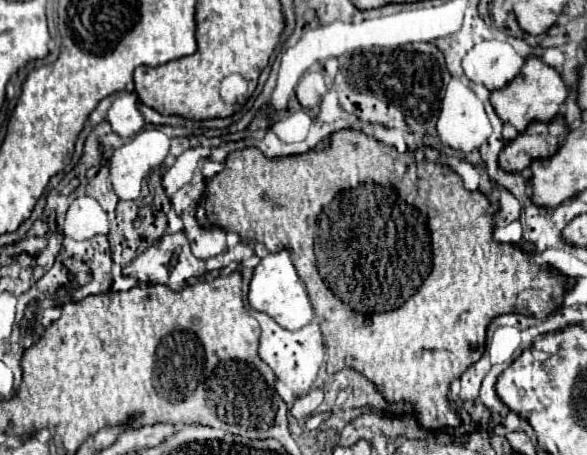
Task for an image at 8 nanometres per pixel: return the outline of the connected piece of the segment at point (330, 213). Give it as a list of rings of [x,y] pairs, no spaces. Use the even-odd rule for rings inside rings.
[[[343,130],[343,132],[337,132],[337,134],[335,134],[335,136],[329,136],[329,138],[327,138],[327,140],[323,140],[323,142],[321,142],[321,144],[319,144],[319,146],[317,146],[317,148],[315,148],[315,150],[311,150],[311,152],[307,152],[307,154],[299,154],[299,156],[287,156],[287,158],[275,158],[275,160],[267,160],[267,156],[263,156],[263,154],[261,154],[261,152],[259,152],[259,150],[257,150],[257,148],[245,148],[245,150],[239,150],[239,152],[233,152],[233,154],[229,154],[229,156],[227,156],[227,162],[225,162],[225,168],[223,168],[223,172],[219,172],[219,174],[215,174],[215,176],[213,176],[213,178],[211,178],[211,180],[209,180],[209,182],[207,182],[207,190],[205,190],[205,198],[203,198],[203,202],[201,202],[201,206],[203,206],[203,208],[205,208],[205,212],[207,212],[207,218],[209,218],[209,220],[211,220],[211,222],[213,222],[213,224],[217,224],[217,226],[219,226],[219,228],[223,228],[223,230],[227,230],[227,232],[229,232],[229,230],[231,230],[231,232],[237,232],[237,234],[239,234],[239,236],[241,236],[241,238],[243,238],[243,240],[257,240],[257,242],[261,242],[261,244],[263,244],[263,246],[265,246],[265,248],[267,248],[267,250],[269,250],[269,252],[279,252],[279,250],[283,250],[283,248],[287,248],[287,250],[289,250],[289,252],[291,252],[291,258],[293,258],[293,264],[295,264],[295,268],[297,268],[297,272],[299,272],[299,278],[301,278],[301,280],[303,280],[303,284],[305,284],[305,288],[307,288],[307,294],[309,294],[309,300],[311,300],[311,304],[313,304],[313,310],[315,310],[315,312],[321,312],[321,316],[323,316],[323,320],[321,320],[321,332],[323,332],[323,338],[325,338],[325,346],[327,346],[327,356],[329,356],[329,360],[327,360],[327,372],[329,372],[329,374],[335,374],[335,372],[339,372],[339,370],[343,370],[343,368],[353,368],[353,370],[357,370],[357,372],[359,372],[359,374],[363,374],[363,376],[365,376],[365,378],[369,378],[369,380],[371,380],[371,382],[373,382],[373,386],[375,386],[375,388],[377,388],[377,392],[381,392],[381,394],[383,394],[383,398],[385,398],[385,400],[389,400],[389,402],[405,402],[405,404],[411,404],[411,406],[413,406],[413,410],[415,410],[415,418],[417,418],[417,422],[419,422],[419,424],[421,424],[421,428],[425,428],[425,430],[437,430],[437,428],[443,428],[443,426],[459,426],[459,424],[461,424],[461,422],[459,422],[459,418],[457,418],[457,414],[455,414],[455,412],[453,412],[453,408],[451,408],[451,406],[449,406],[449,400],[447,400],[447,394],[449,394],[449,384],[451,384],[451,380],[453,380],[453,378],[459,378],[459,376],[461,376],[461,374],[463,374],[463,372],[465,372],[465,370],[467,370],[467,368],[469,368],[469,366],[471,366],[471,364],[475,364],[475,362],[477,362],[477,360],[479,360],[479,358],[481,358],[481,356],[483,356],[483,352],[485,352],[485,330],[487,330],[487,326],[489,326],[489,322],[491,322],[491,320],[493,320],[493,318],[495,318],[495,316],[499,316],[499,314],[507,314],[507,312],[513,312],[513,310],[515,310],[515,304],[517,304],[517,294],[519,294],[519,292],[523,292],[523,290],[527,290],[527,288],[539,288],[539,290],[541,290],[541,288],[547,288],[547,286],[551,286],[551,294],[553,294],[553,298],[555,298],[555,296],[563,296],[563,292],[565,292],[565,290],[567,290],[567,286],[565,286],[565,280],[563,280],[563,278],[559,278],[559,276],[555,276],[555,274],[551,274],[551,272],[547,272],[547,270],[543,270],[543,268],[541,268],[541,266],[539,266],[539,264],[535,264],[535,262],[533,262],[533,256],[531,256],[531,254],[527,254],[527,252],[523,252],[523,250],[521,250],[521,248],[517,248],[517,246],[511,246],[511,244],[497,244],[497,242],[493,242],[493,238],[491,238],[491,234],[493,234],[493,216],[489,216],[489,214],[487,214],[487,208],[489,208],[489,200],[487,200],[487,198],[485,198],[485,196],[483,196],[483,194],[481,194],[481,192],[469,192],[469,190],[465,190],[465,188],[463,188],[463,182],[461,182],[461,178],[459,178],[459,176],[457,176],[457,174],[455,174],[455,172],[453,172],[453,170],[449,170],[449,167],[447,167],[447,166],[444,166],[444,165],[443,165],[443,164],[431,164],[431,162],[427,162],[427,160],[423,160],[423,162],[419,162],[419,163],[417,163],[417,162],[416,162],[416,161],[415,161],[415,159],[414,159],[414,154],[413,154],[413,152],[412,152],[412,158],[411,158],[411,152],[410,152],[410,151],[406,151],[406,152],[405,152],[405,153],[399,153],[399,152],[398,152],[398,151],[397,151],[397,150],[395,150],[395,148],[391,148],[391,146],[385,146],[385,144],[379,144],[379,142],[377,142],[377,140],[373,140],[373,138],[371,138],[371,136],[367,136],[367,134],[363,134],[363,132],[359,132],[359,130]],[[365,184],[371,184],[371,188],[369,188],[369,190],[367,190],[367,188],[365,188],[365,190],[363,190],[363,188],[361,188],[361,186],[365,186]],[[379,184],[381,184],[381,186],[385,186],[385,188],[393,188],[393,190],[397,190],[397,192],[383,192],[383,188],[379,188]],[[357,188],[359,188],[359,190],[361,190],[361,192],[343,192],[343,196],[337,196],[337,198],[335,198],[335,196],[336,196],[336,195],[337,195],[337,194],[338,194],[338,193],[339,193],[339,192],[341,192],[341,190],[357,190]]]

